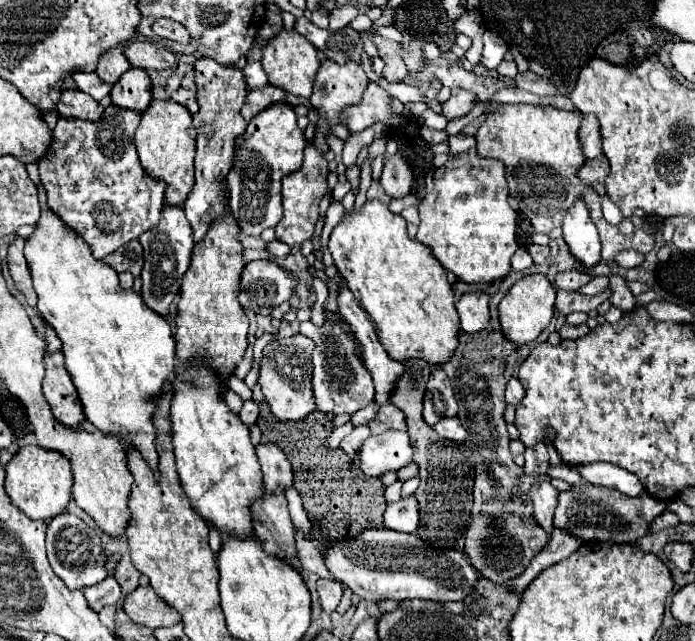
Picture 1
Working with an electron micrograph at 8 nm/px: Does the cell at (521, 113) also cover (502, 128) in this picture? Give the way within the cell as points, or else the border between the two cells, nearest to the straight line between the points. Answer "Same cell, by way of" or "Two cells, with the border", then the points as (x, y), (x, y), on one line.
Same cell, by way of (512, 120)

